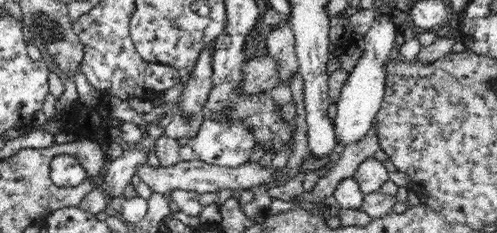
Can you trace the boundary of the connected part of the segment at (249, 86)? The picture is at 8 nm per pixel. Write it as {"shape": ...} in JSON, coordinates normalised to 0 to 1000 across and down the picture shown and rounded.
{"shape":[[[543,232],[515,240],[493,270],[489,391],[509,408],[531,391],[545,391],[563,348],[561,279],[555,249]]]}

